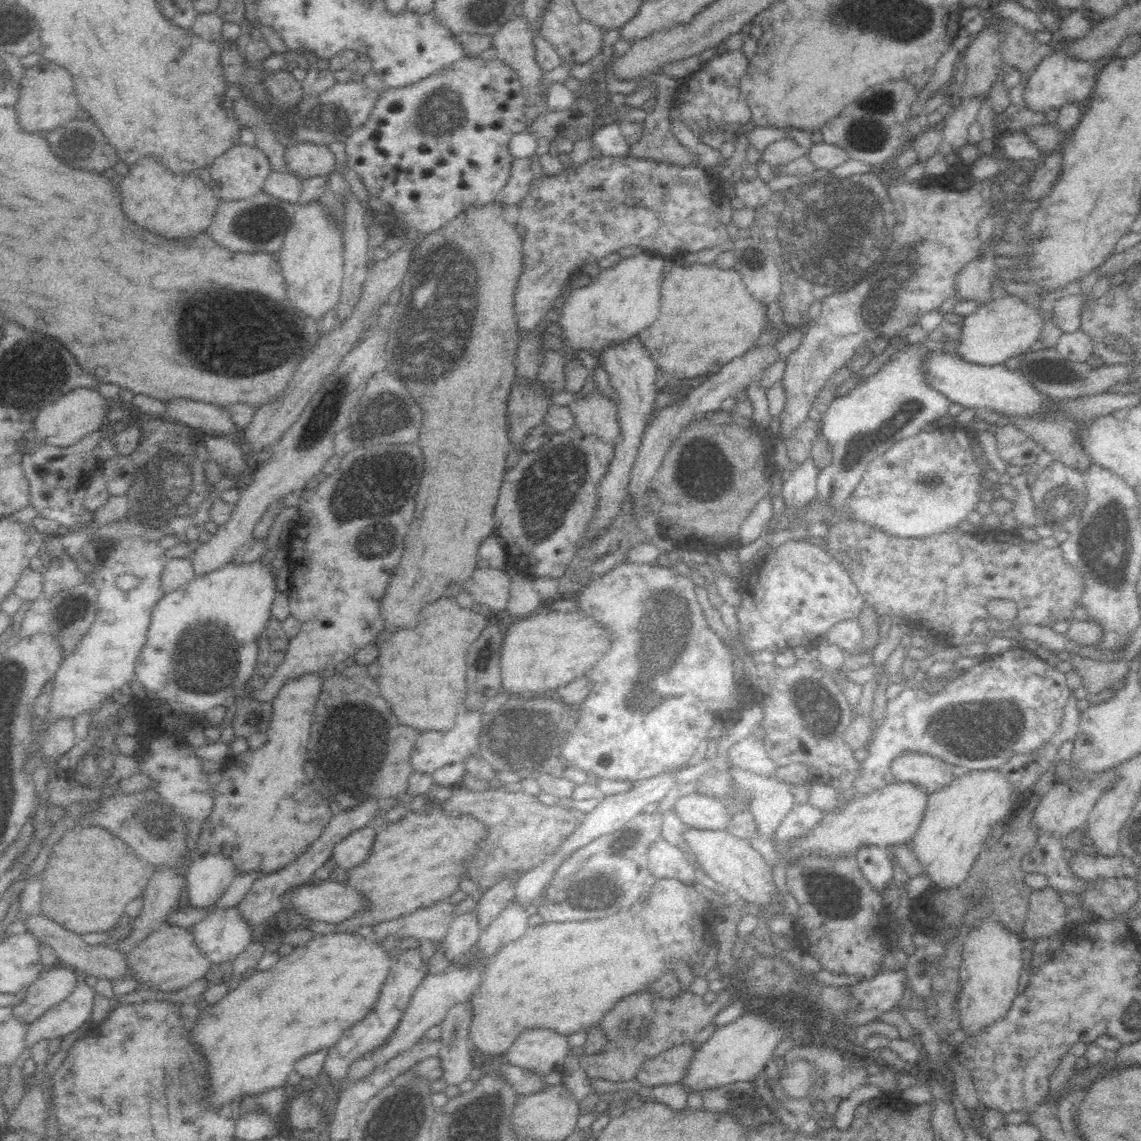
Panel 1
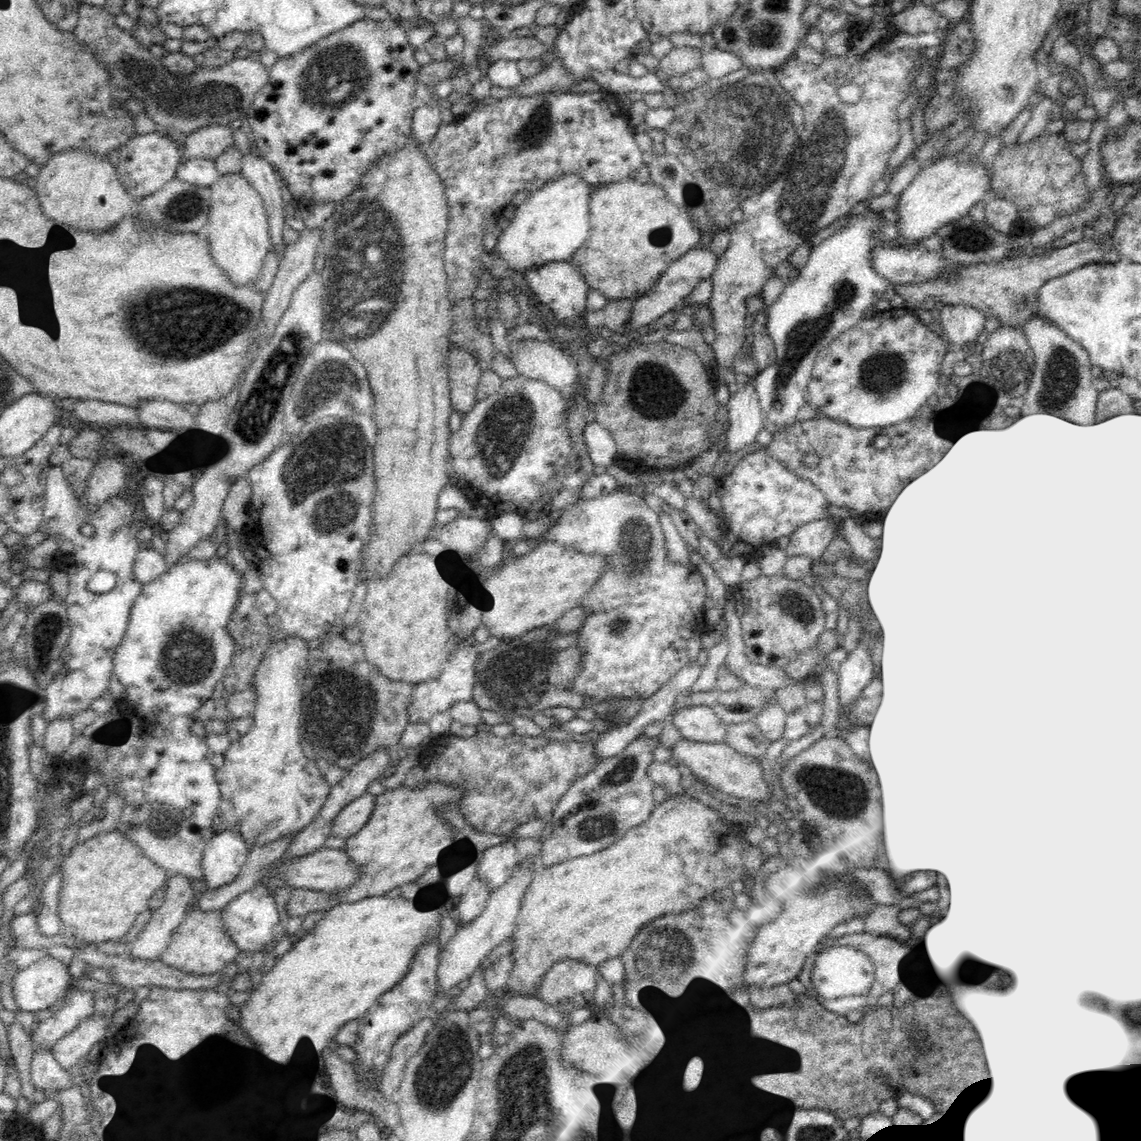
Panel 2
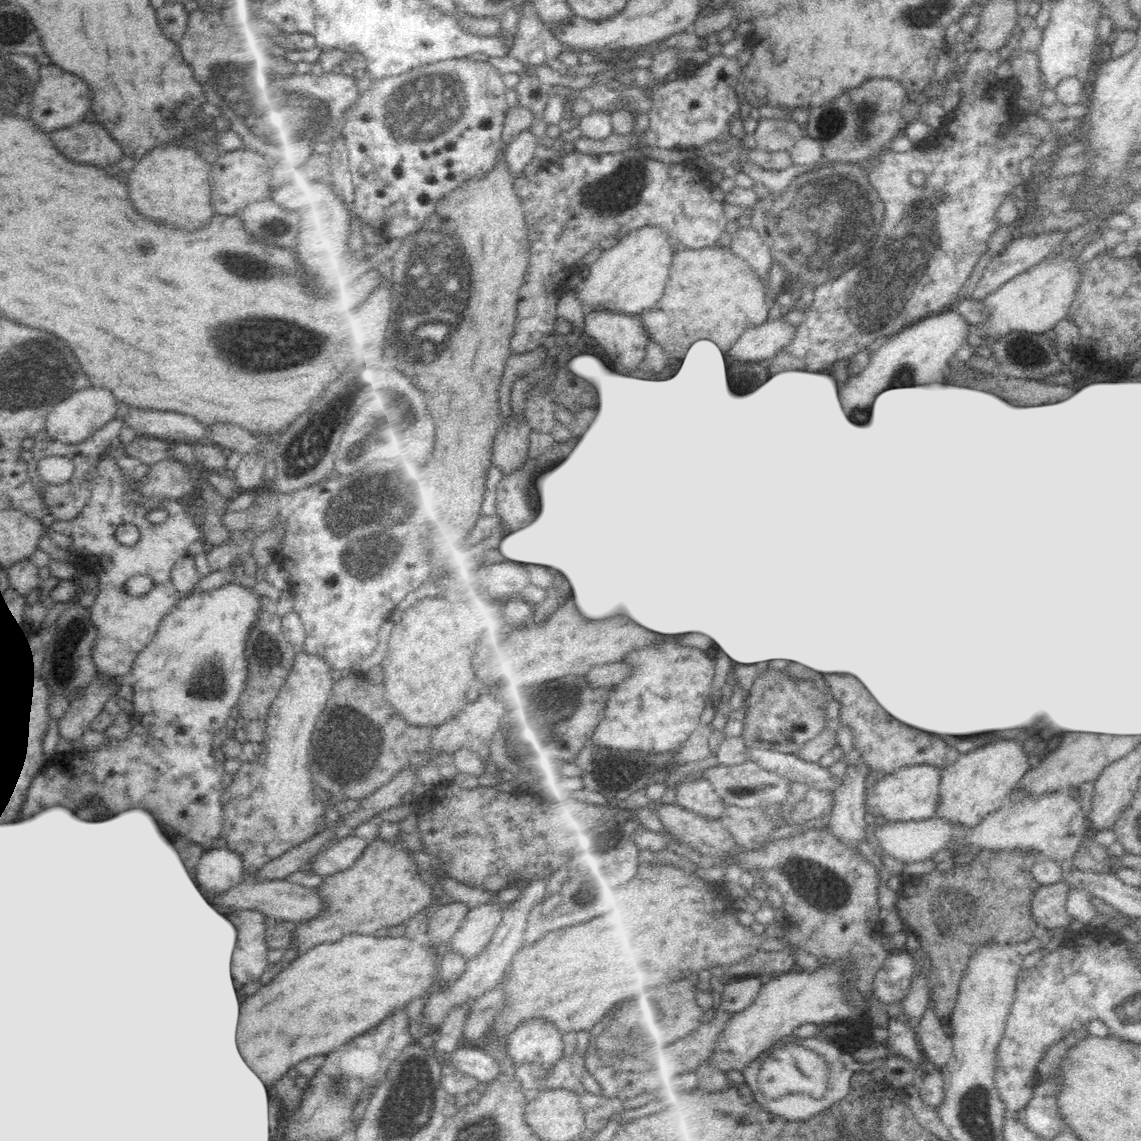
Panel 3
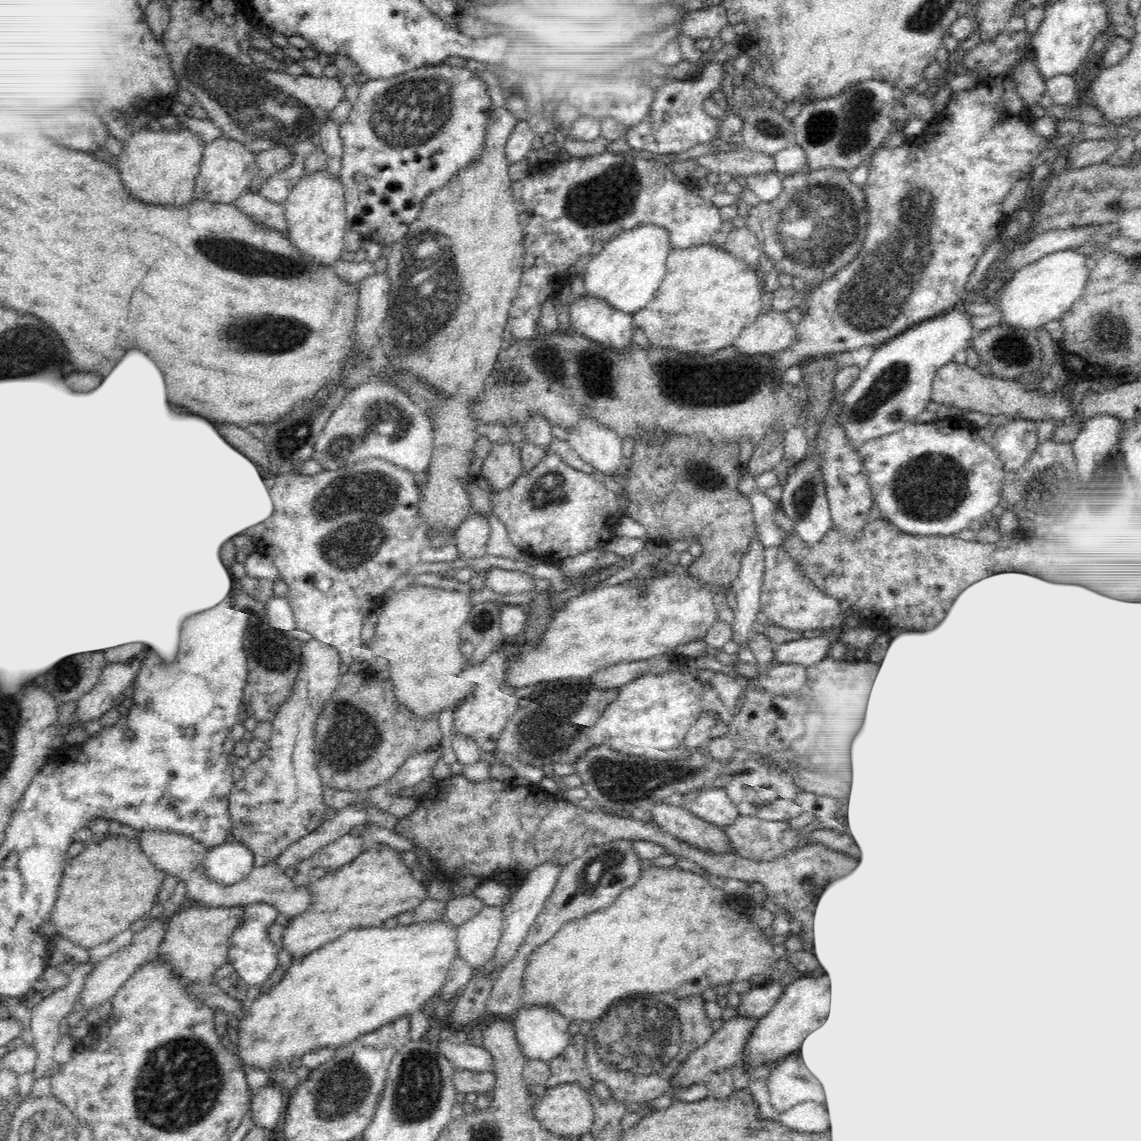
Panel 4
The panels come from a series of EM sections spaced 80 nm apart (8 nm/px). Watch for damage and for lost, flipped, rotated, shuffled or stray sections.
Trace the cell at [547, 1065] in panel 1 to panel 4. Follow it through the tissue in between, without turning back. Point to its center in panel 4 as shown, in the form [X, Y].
[544, 1034]

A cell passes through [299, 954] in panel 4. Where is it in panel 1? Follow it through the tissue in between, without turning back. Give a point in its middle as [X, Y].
[415, 863]

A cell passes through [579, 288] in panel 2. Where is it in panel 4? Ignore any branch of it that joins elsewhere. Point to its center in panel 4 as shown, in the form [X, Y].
[591, 317]

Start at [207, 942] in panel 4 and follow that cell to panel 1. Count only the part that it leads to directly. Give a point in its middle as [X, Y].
[168, 960]

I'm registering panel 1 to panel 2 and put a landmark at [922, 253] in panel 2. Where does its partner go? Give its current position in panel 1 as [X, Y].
[991, 373]

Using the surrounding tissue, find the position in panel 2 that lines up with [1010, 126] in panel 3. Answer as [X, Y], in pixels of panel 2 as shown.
[910, 12]

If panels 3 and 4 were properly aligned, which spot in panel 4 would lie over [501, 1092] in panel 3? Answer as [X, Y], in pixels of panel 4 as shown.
[508, 1089]

